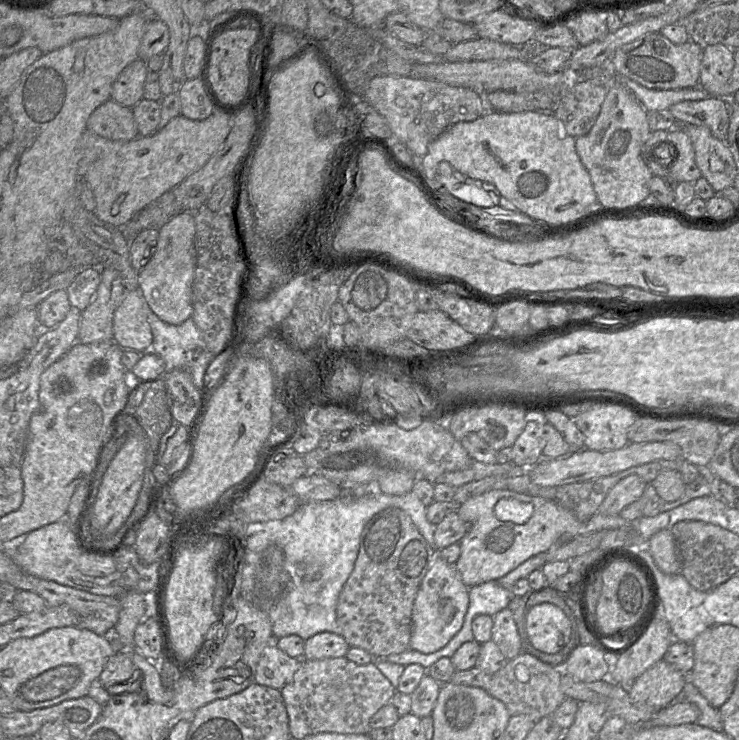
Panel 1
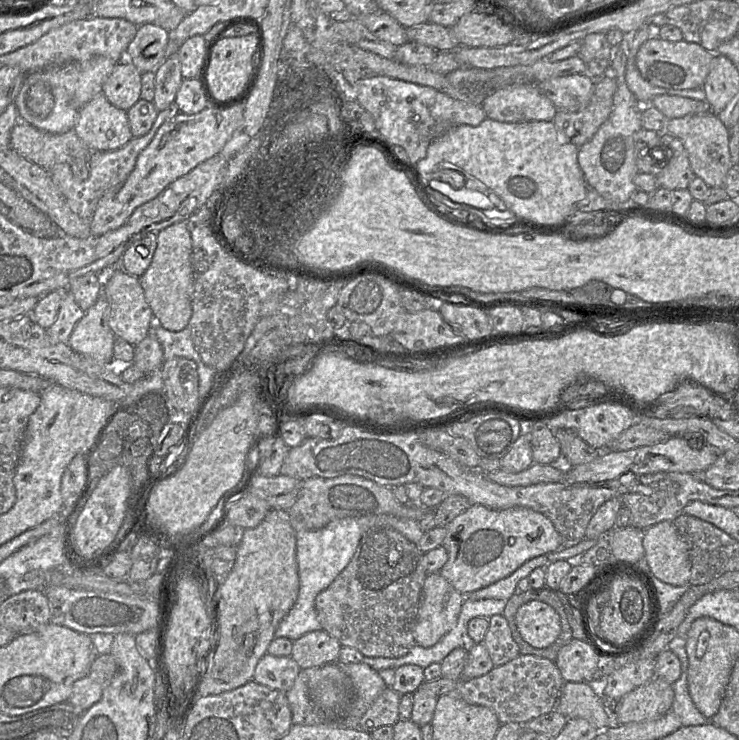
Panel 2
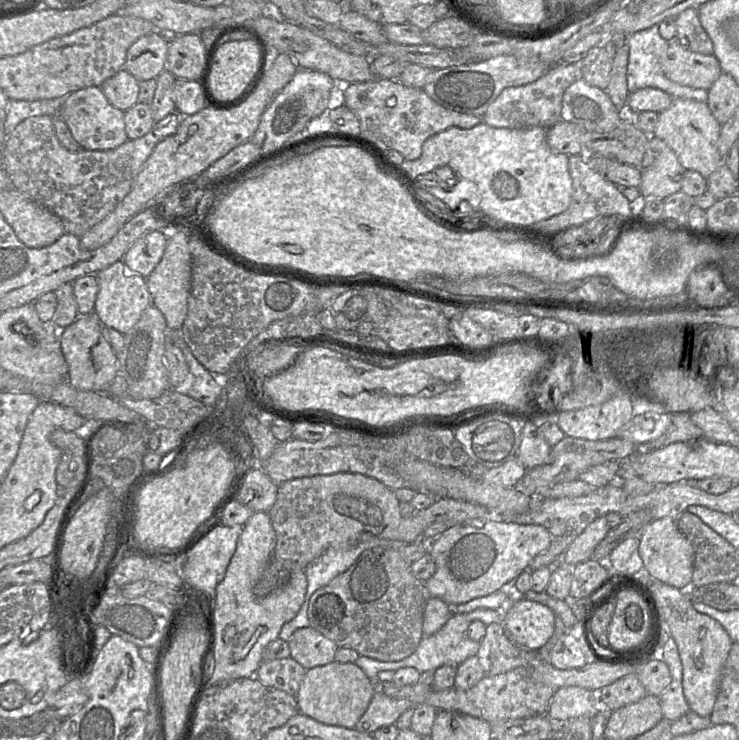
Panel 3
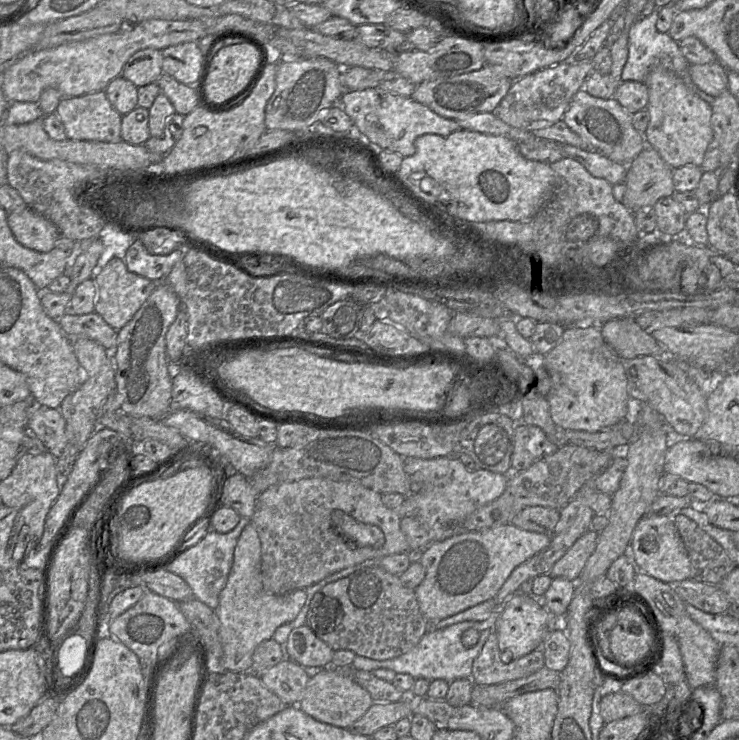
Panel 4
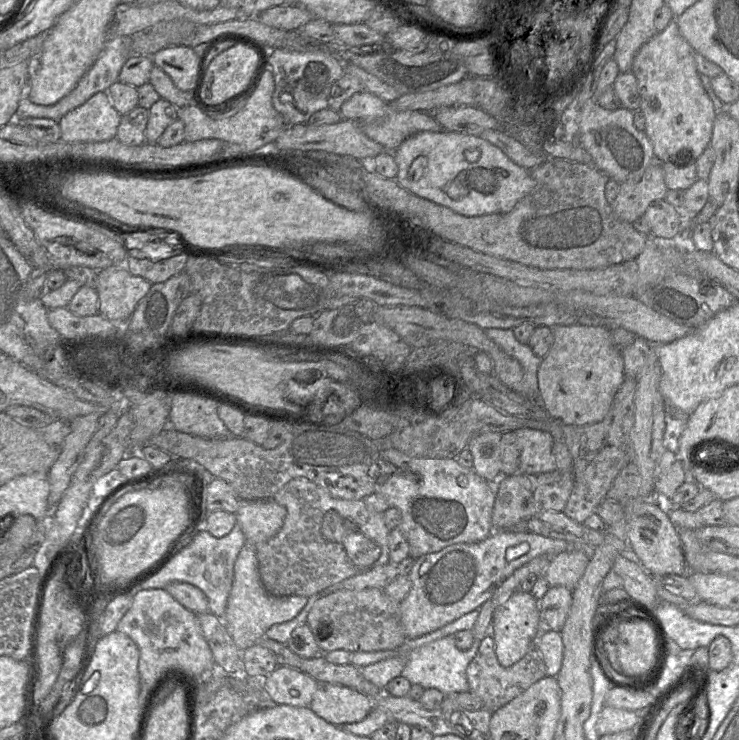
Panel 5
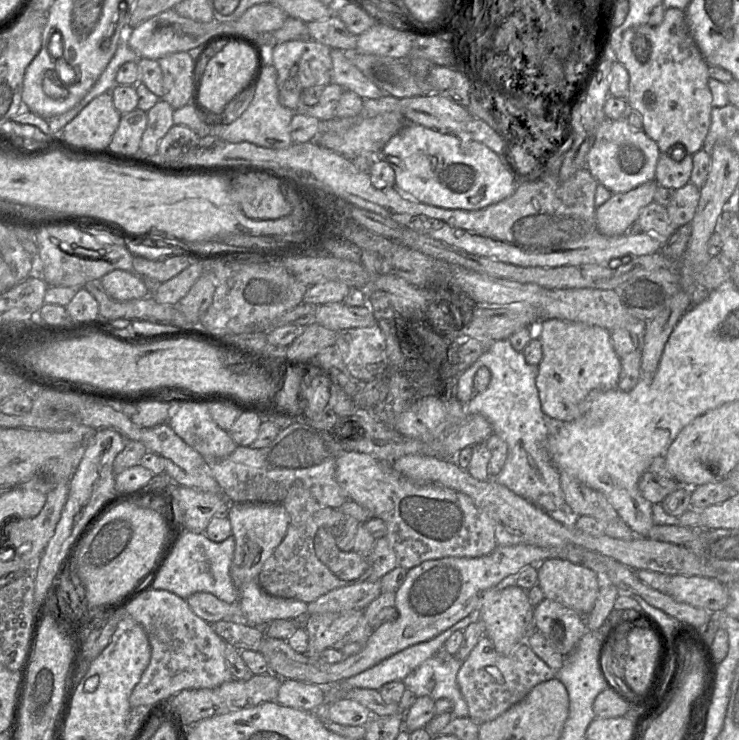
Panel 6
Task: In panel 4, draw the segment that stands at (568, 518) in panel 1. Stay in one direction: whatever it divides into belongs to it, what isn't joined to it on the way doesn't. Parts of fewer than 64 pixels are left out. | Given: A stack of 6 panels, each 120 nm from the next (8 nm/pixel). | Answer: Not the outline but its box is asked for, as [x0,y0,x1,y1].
[415,524,550,624]

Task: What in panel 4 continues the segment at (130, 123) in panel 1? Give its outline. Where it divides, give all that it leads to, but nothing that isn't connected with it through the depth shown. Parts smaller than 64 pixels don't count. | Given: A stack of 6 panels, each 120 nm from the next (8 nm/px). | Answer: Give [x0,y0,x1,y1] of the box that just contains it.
[55,90,122,143]

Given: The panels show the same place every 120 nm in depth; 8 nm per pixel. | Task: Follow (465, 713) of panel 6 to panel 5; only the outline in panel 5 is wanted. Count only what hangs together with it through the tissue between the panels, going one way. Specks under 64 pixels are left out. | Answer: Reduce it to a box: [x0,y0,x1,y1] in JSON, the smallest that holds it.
[401,635,480,695]

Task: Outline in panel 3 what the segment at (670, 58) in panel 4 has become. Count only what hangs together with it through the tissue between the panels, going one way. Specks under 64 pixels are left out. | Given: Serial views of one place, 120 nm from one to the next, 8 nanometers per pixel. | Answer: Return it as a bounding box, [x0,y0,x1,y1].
[627,25,708,104]

